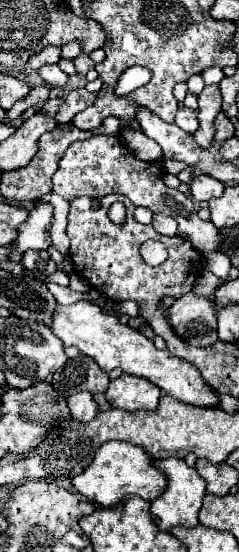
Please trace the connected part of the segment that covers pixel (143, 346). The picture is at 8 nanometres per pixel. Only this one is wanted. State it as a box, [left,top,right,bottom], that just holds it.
[52,300,220,408]

